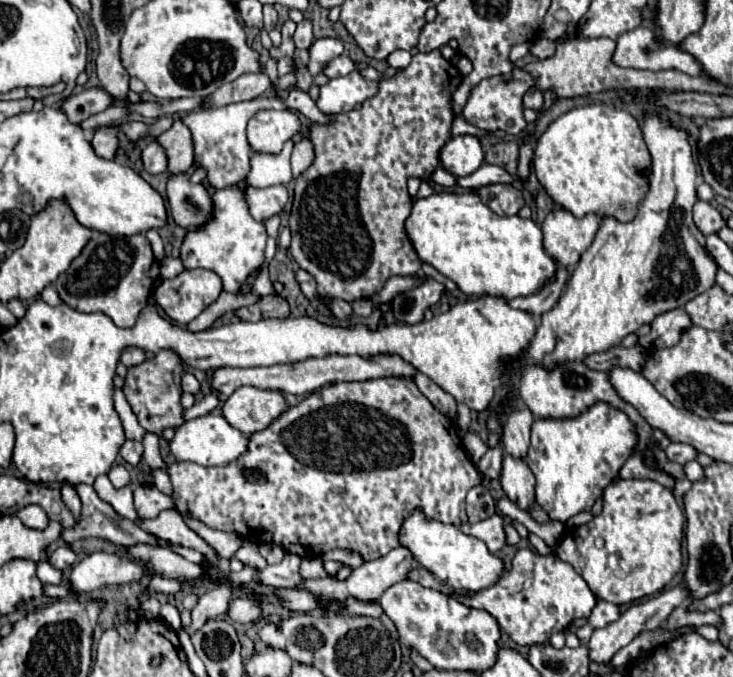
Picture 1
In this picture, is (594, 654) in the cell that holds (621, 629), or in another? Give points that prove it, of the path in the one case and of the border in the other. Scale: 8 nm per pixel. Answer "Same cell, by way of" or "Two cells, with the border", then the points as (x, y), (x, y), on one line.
Same cell, by way of (613, 634), (601, 652)

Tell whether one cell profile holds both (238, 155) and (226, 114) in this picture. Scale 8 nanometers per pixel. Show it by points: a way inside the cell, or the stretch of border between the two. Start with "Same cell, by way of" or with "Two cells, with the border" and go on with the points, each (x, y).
Same cell, by way of (240, 129)

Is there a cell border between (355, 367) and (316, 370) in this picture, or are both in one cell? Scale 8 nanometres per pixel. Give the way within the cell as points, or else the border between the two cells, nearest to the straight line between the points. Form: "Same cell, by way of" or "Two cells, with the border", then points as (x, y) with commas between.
Same cell, by way of (335, 360)

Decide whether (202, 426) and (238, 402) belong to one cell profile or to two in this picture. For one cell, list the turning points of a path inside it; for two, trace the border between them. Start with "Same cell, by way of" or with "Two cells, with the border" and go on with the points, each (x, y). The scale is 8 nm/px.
Two cells, with the border (220, 412), (235, 429), (239, 429), (245, 435), (250, 436)

